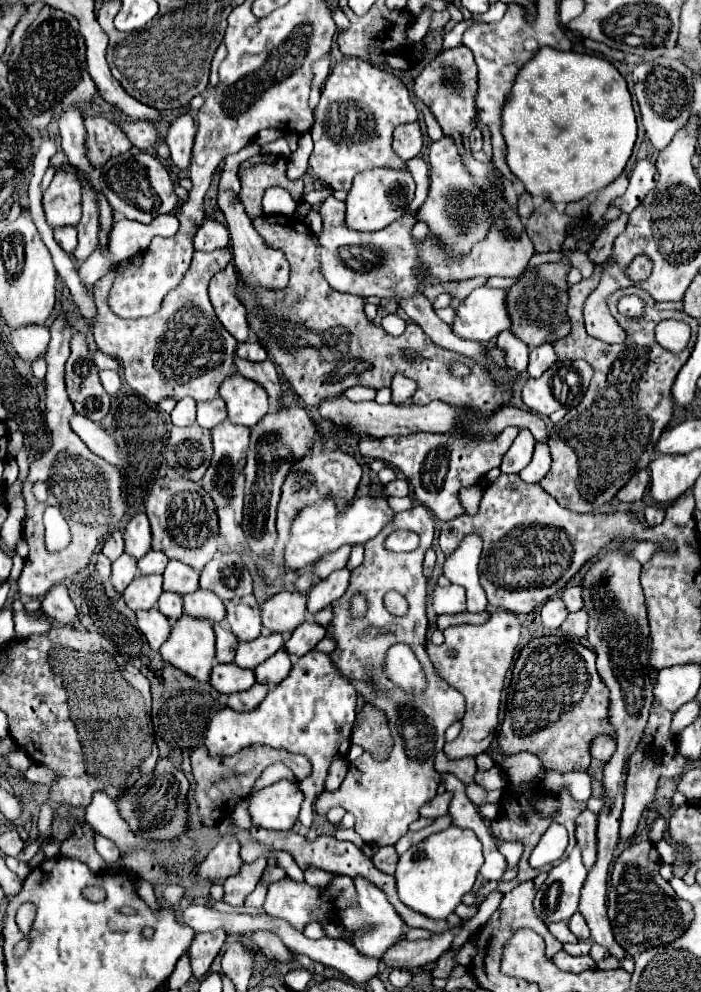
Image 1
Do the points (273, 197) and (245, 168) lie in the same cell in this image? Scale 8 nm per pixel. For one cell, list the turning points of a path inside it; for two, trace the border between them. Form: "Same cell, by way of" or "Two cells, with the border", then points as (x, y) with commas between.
Two cells, with the border (263, 214), (263, 196), (265, 191), (270, 187), (284, 188), (294, 198), (294, 201), (297, 201), (299, 203)

